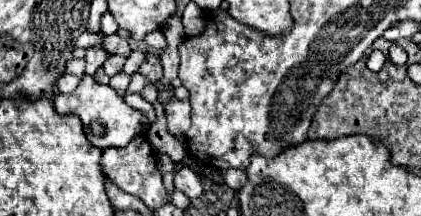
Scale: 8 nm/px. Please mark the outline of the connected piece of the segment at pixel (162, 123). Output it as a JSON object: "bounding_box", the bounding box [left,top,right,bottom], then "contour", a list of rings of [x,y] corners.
{"bounding_box":[148,103,186,161],"contour":[[[160,103],[154,105],[156,109],[156,121],[150,125],[148,129],[148,143],[154,147],[156,153],[166,153],[172,157],[172,161],[180,161],[186,157],[186,149],[182,145],[180,139],[176,139],[174,135],[168,133],[168,127],[166,127],[166,113],[164,113],[164,107]]]}

